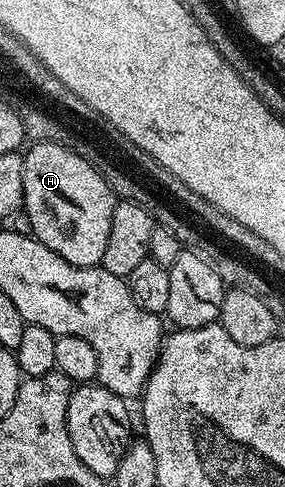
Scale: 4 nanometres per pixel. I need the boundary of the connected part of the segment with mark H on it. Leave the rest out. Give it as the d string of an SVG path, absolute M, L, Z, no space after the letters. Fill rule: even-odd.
M58 141L34 143L31 151L25 152L22 205L32 221L35 239L74 267L96 267L104 257L104 245L108 245L116 198L95 164L62 145Z

